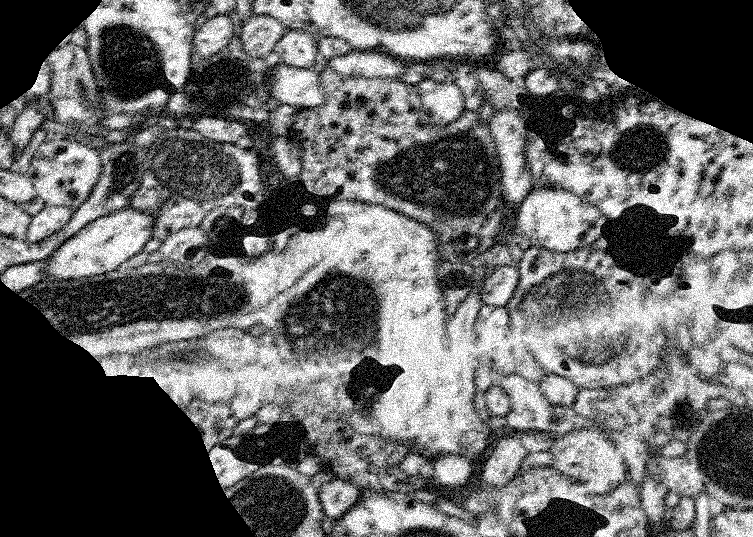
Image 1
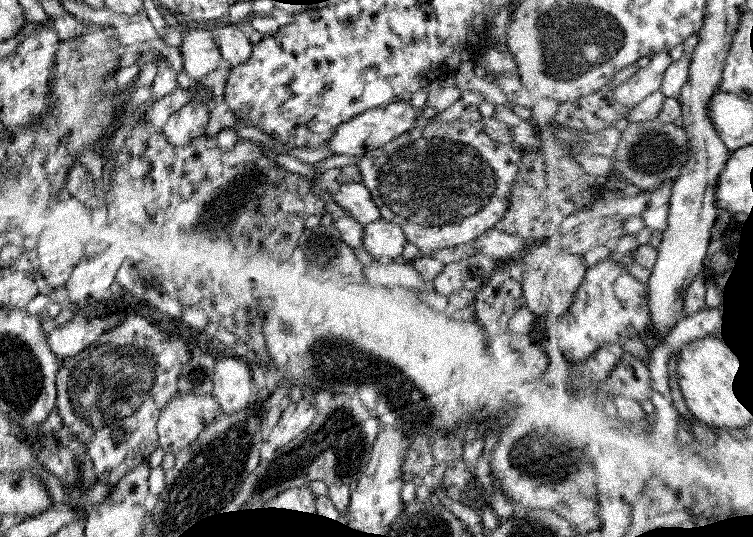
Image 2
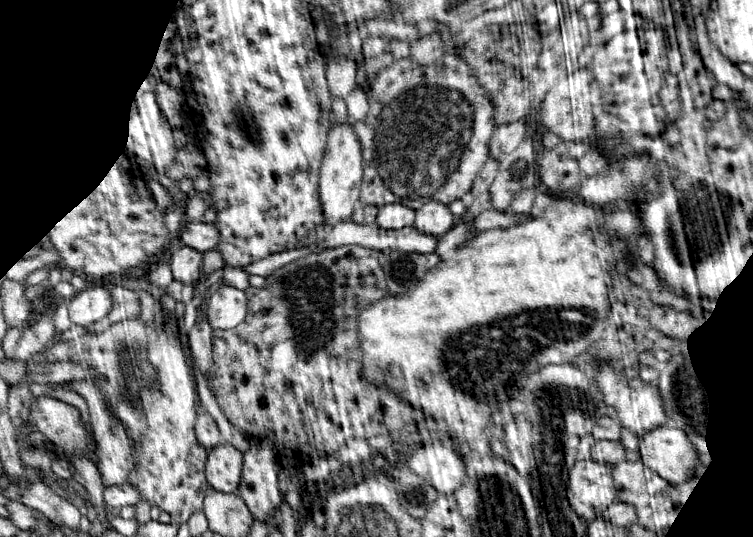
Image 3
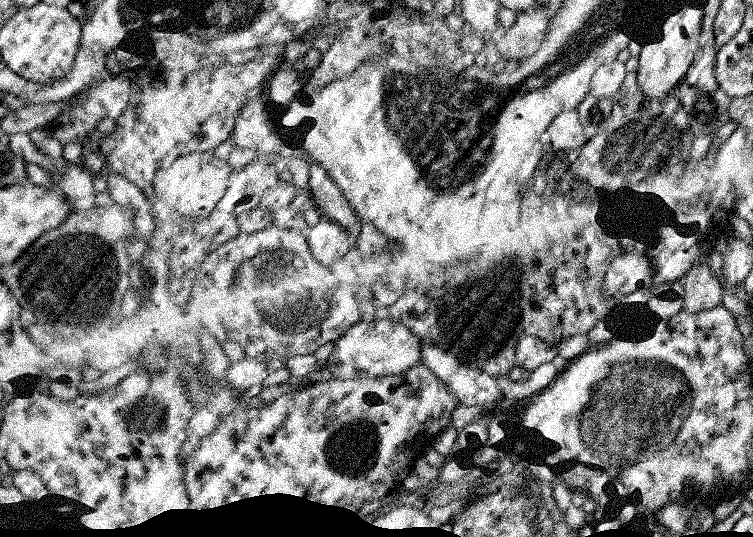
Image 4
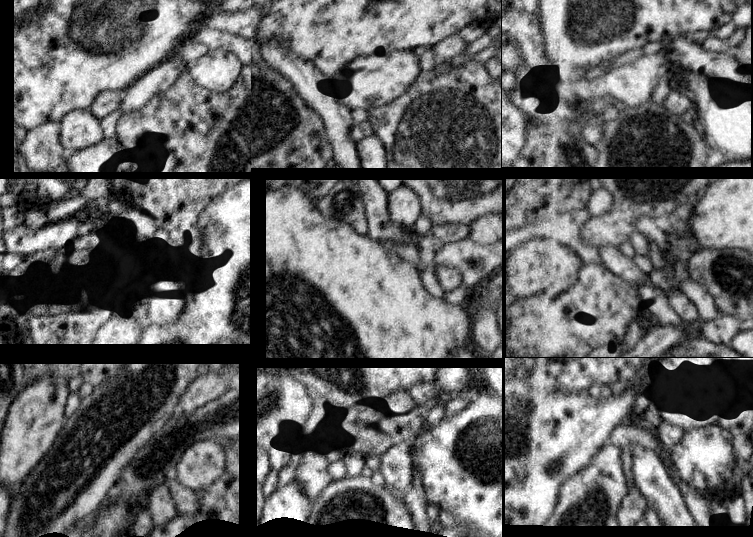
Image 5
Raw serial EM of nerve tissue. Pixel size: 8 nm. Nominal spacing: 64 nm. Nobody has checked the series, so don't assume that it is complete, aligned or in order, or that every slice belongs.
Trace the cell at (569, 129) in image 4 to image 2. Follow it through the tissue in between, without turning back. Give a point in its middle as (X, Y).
(234, 389)

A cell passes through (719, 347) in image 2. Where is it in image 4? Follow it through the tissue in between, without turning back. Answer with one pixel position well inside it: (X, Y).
(36, 41)

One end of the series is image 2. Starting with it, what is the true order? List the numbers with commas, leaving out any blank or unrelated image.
2, 3, 5, 1, 4

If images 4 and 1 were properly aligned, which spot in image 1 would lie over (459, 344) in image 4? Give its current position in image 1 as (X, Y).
(491, 163)

